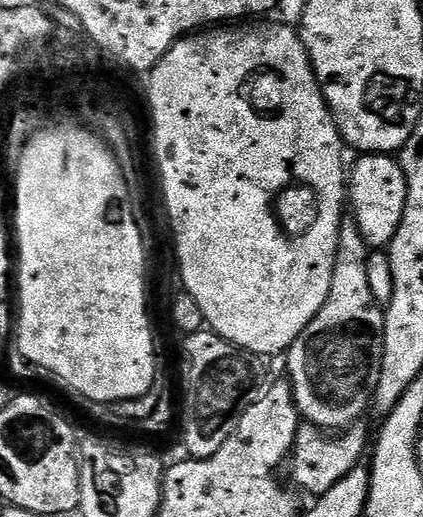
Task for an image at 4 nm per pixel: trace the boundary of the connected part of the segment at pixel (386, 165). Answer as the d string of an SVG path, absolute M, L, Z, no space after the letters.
M363 154L349 170L349 210L356 224L361 228L361 236L367 241L368 247L390 247L393 236L397 236L397 228L401 228L401 216L407 203L407 177L403 167L389 154Z

